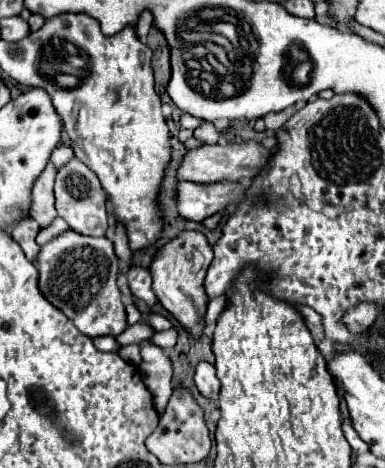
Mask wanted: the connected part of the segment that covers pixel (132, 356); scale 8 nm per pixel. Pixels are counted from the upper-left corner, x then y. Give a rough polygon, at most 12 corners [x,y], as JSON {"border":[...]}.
{"border":[[138,344],[122,346],[119,355],[139,365],[142,361]]}

